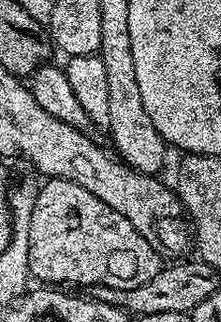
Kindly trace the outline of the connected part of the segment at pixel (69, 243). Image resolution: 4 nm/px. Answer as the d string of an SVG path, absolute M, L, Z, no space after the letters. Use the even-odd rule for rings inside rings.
M47 179L37 193L37 205L33 205L33 221L29 221L29 265L31 275L39 278L43 285L67 285L76 283L90 289L105 285L113 289L137 289L157 277L161 266L159 252L133 229L133 225L121 213L109 209L105 201L93 197L89 189L73 185L73 181Z

